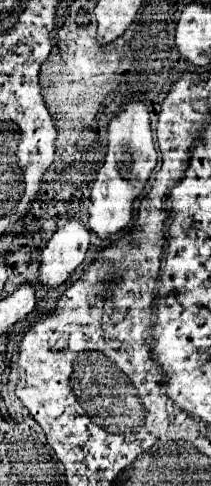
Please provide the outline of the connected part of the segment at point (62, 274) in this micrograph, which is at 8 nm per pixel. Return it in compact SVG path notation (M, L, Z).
M70 218L48 242L40 254L38 284L44 288L58 288L64 284L76 268L86 260L90 244L90 232L78 218Z

